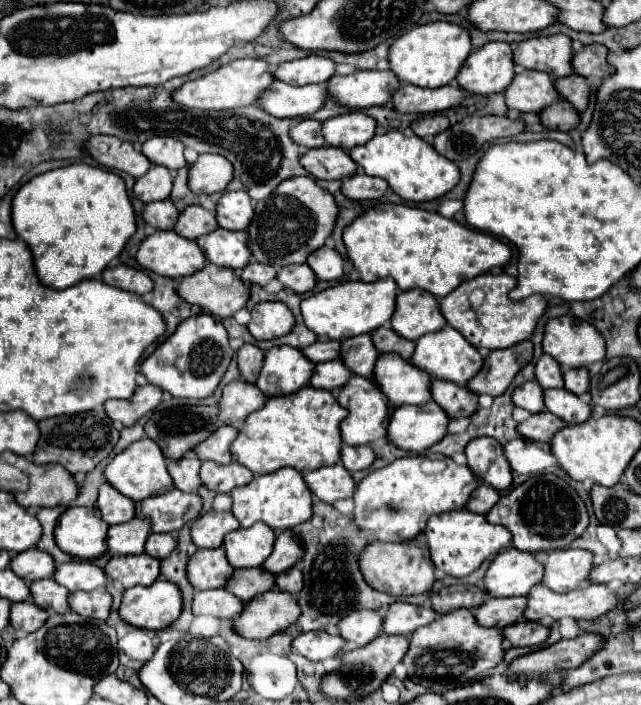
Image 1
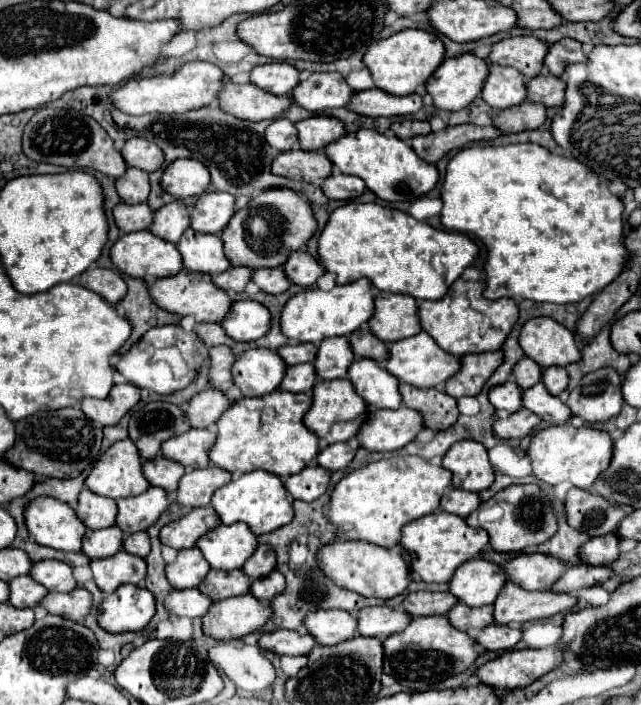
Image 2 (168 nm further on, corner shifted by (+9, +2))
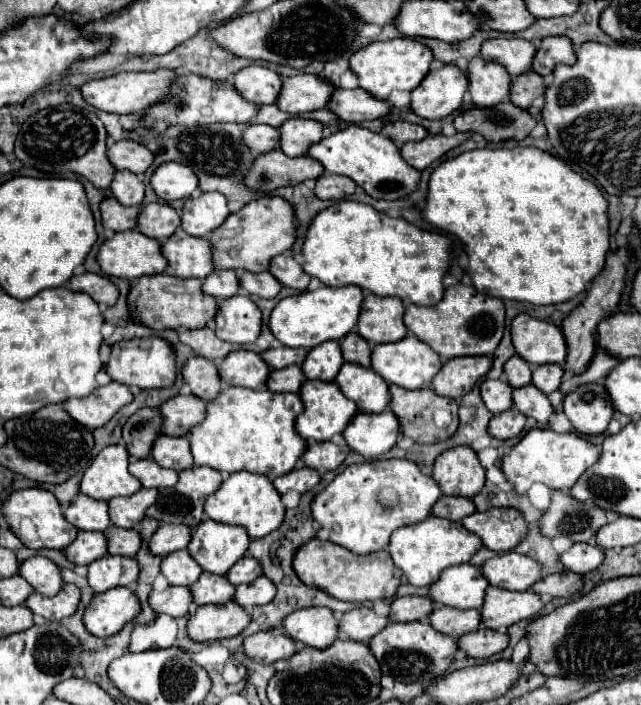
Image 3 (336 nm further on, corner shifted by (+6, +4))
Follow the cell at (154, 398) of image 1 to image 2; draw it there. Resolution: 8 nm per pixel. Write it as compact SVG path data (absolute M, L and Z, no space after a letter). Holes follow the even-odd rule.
M119 384L113 386L107 398L85 398L81 402L81 410L89 414L91 420L103 424L103 426L113 426L117 424L137 402L141 400L141 390L133 384Z

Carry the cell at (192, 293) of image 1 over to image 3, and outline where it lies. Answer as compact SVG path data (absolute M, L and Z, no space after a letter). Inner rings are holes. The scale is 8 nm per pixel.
M168 274L142 276L132 282L128 292L128 310L136 322L142 322L154 330L178 330L178 328L204 328L212 324L216 316L216 298L206 296L200 290L202 280L184 280Z

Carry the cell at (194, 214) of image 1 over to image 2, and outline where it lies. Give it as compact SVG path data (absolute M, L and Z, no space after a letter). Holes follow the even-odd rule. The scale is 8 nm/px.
M171 202L155 212L149 230L159 238L177 244L183 230L189 228L189 218L189 210L183 202Z

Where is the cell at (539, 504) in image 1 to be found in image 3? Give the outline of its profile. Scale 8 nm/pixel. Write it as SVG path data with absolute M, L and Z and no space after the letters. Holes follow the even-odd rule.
M500 508L474 512L462 520L462 526L476 536L492 552L508 552L526 536L526 522L518 510Z

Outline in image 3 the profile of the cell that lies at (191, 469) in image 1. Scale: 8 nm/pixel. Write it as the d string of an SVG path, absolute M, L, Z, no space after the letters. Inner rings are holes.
M144 458L144 460L132 460L130 468L132 476L136 476L142 484L142 488L168 488L174 486L178 480L178 472L160 468L154 460Z

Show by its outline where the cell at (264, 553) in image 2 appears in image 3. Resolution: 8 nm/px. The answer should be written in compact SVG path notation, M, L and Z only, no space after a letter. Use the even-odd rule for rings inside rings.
M252 556L240 558L240 560L226 572L228 582L234 584L234 586L238 586L238 584L250 584L250 582L256 580L258 576L262 576L260 562L254 560Z

